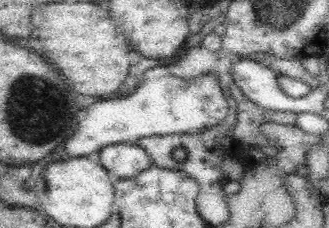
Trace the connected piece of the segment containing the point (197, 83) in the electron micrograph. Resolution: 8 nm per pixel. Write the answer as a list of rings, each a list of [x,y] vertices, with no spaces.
[[[213,70],[192,78],[173,74],[146,79],[132,94],[111,101],[97,101],[85,111],[85,119],[78,121],[75,133],[65,141],[65,151],[73,157],[95,157],[107,145],[133,144],[137,139],[149,136],[168,137],[173,133],[193,137],[211,129],[227,117],[227,96],[219,86],[219,76]]]

